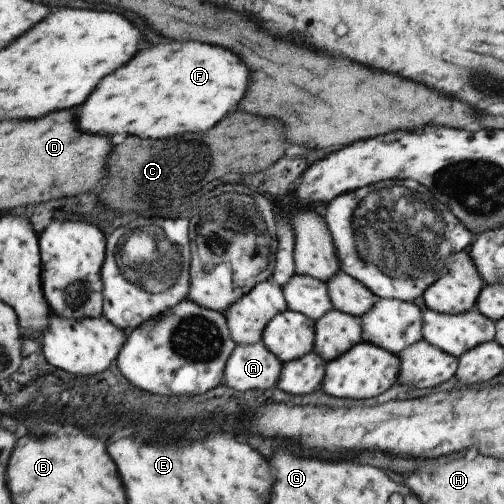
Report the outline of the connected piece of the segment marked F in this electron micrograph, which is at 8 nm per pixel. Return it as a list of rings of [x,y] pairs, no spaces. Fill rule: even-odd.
[[[160,42],[100,80],[96,92],[78,108],[78,128],[88,134],[128,134],[166,140],[174,134],[206,132],[230,114],[252,82],[250,70],[232,52],[202,42]]]

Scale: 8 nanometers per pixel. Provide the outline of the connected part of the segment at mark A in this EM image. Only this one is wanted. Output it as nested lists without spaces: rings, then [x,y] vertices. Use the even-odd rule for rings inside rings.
[[[264,344],[236,345],[224,371],[224,382],[240,392],[266,390],[279,383],[282,362]]]

